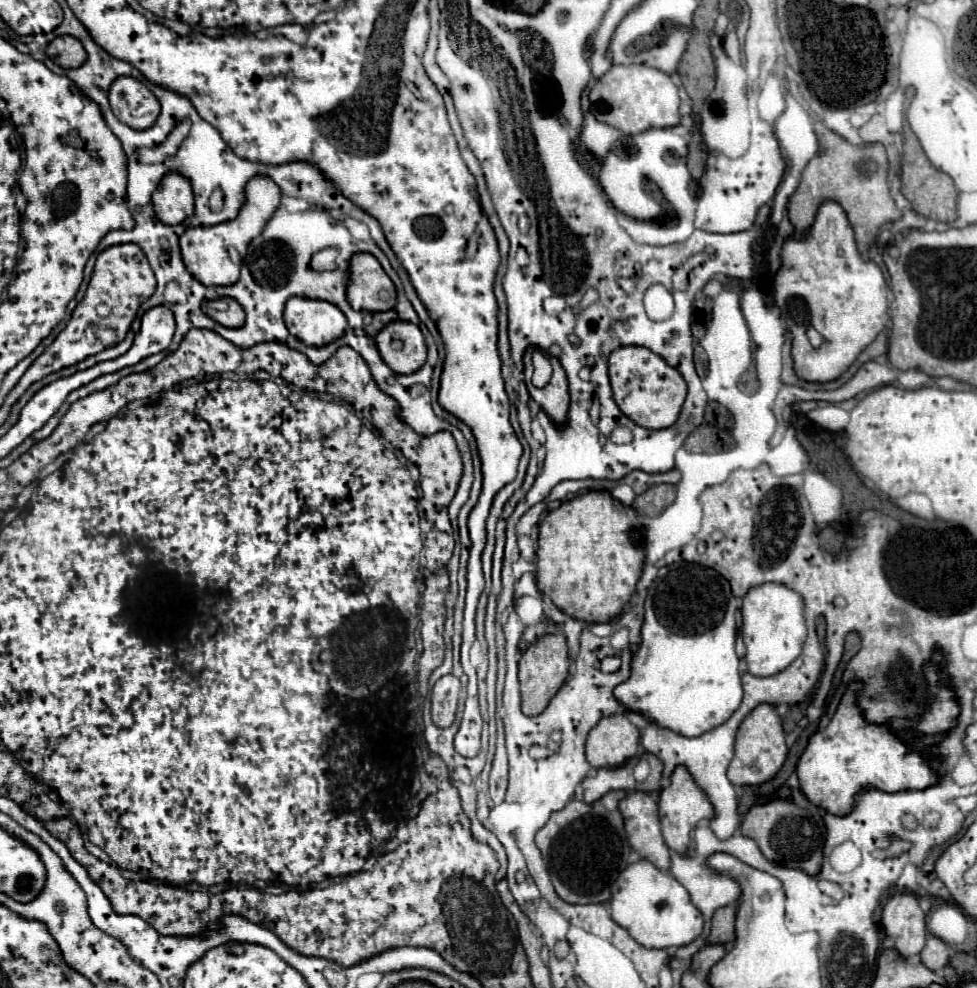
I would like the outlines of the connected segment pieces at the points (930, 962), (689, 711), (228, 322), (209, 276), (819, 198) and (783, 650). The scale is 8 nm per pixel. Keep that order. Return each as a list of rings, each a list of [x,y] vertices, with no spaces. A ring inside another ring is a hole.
[[[927,935],[927,943],[921,951],[921,961],[931,969],[937,971],[941,967],[945,967],[949,963],[949,955],[947,955],[947,943],[941,941],[935,935]]]
[[[673,563],[661,567],[653,579],[645,599],[645,623],[641,629],[641,645],[631,661],[631,675],[613,689],[615,699],[629,711],[639,711],[651,723],[677,731],[685,737],[697,737],[721,723],[741,705],[743,689],[739,677],[739,659],[735,655],[737,633],[737,597],[729,589],[729,581],[717,571],[697,563]]]
[[[225,299],[227,301],[227,305],[229,305],[229,309],[227,311],[217,311],[217,309],[211,309],[211,307],[207,307],[205,303],[203,303],[203,311],[205,311],[205,315],[209,315],[211,319],[215,319],[217,323],[221,323],[221,325],[225,325],[225,327],[241,327],[243,323],[245,323],[245,311],[243,311],[243,307],[235,301],[235,299]]]
[[[267,175],[251,177],[249,183],[245,185],[245,203],[233,221],[219,223],[213,227],[187,227],[185,229],[179,243],[181,243],[181,255],[183,255],[183,263],[187,271],[207,287],[233,285],[239,279],[239,265],[233,263],[229,255],[229,247],[235,247],[237,253],[243,257],[249,241],[263,231],[265,223],[273,217],[279,205],[281,205],[281,189],[277,187],[277,183]]]
[[[815,121],[817,135],[821,135],[821,155],[813,157],[803,175],[797,191],[789,199],[789,219],[795,225],[799,233],[805,233],[819,209],[819,205],[825,199],[837,201],[855,231],[855,239],[859,245],[859,251],[867,251],[873,243],[877,231],[891,221],[897,221],[901,217],[901,211],[895,207],[895,201],[887,187],[887,153],[881,143],[865,143],[865,145],[853,145],[841,135],[827,129],[821,121]]]
[[[765,583],[765,585],[753,587],[743,597],[741,619],[743,619],[741,623],[743,641],[747,647],[745,661],[747,661],[747,671],[751,675],[755,677],[777,675],[801,655],[807,629],[803,619],[803,599],[799,593],[779,583]]]

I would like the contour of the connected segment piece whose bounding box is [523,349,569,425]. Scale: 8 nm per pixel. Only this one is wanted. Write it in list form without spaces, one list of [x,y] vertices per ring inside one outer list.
[[[529,349],[523,357],[523,361],[525,361],[525,383],[527,383],[527,389],[529,389],[529,395],[541,407],[541,411],[545,411],[545,415],[549,415],[549,419],[555,425],[565,425],[567,423],[567,411],[569,411],[569,391],[567,391],[565,371],[563,371],[559,359],[551,357],[553,377],[551,377],[547,387],[535,389],[533,383],[531,383],[531,375],[533,375],[531,351],[533,349]]]

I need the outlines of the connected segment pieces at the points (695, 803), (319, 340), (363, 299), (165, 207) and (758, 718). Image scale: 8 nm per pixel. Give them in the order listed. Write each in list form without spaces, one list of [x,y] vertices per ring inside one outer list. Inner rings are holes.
[[[677,767],[673,777],[671,777],[671,785],[661,791],[661,795],[659,795],[659,817],[661,817],[661,829],[663,829],[665,843],[677,853],[687,851],[689,835],[691,835],[693,827],[701,819],[713,817],[713,805],[707,801],[705,793],[695,785],[693,777],[689,775],[689,771],[685,767]]]
[[[291,297],[285,305],[283,319],[291,335],[313,347],[339,339],[347,327],[341,309],[321,299]]]
[[[353,255],[353,259],[349,261],[349,287],[347,287],[347,299],[351,303],[353,309],[365,309],[365,311],[387,311],[395,305],[395,285],[393,281],[387,277],[387,273],[383,271],[383,267],[379,265],[379,261],[373,255]],[[381,293],[387,293],[389,297],[383,299]]]
[[[165,173],[165,177],[159,183],[159,189],[153,193],[153,207],[161,223],[185,223],[193,215],[191,183],[181,173]]]
[[[773,705],[755,707],[739,725],[737,741],[735,741],[735,757],[727,769],[727,777],[733,785],[761,785],[775,777],[787,757],[785,733],[781,727],[781,719]]]

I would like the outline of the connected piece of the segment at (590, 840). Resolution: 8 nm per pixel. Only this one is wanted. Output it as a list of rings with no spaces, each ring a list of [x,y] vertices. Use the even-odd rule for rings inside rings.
[[[609,791],[605,797],[601,797],[593,805],[585,805],[583,801],[573,799],[561,811],[553,813],[551,819],[547,821],[547,825],[543,829],[539,829],[535,843],[549,869],[551,883],[563,901],[567,901],[567,903],[605,903],[605,901],[609,901],[609,897],[611,897],[609,887],[617,879],[621,869],[625,869],[629,865],[629,853],[631,853],[625,831],[623,831],[621,811],[617,807],[617,803],[625,795],[627,795],[625,791]]]

